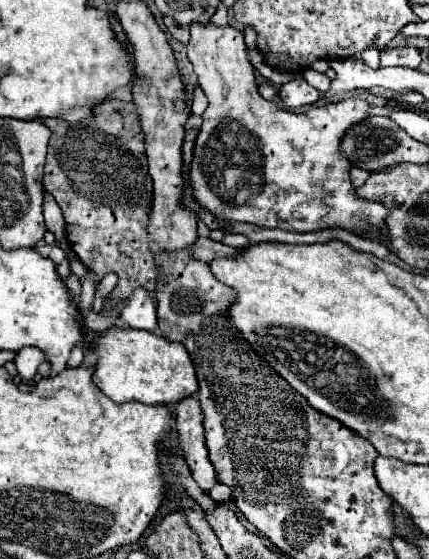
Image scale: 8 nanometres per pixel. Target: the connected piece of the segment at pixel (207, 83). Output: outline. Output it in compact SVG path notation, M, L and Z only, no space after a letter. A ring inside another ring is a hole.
M192 24L190 32L192 36L186 46L186 54L194 66L198 84L210 102L204 112L200 134L196 138L194 160L190 168L194 198L200 202L200 206L226 222L234 220L292 232L344 228L360 236L370 234L370 228L376 226L380 234L378 240L388 242L386 218L390 216L390 210L382 204L356 196L356 188L350 182L348 158L338 152L346 130L368 118L370 104L360 98L348 98L334 104L310 108L302 114L286 112L258 94L254 68L246 58L244 34L240 30L232 26L218 28L214 24Z

